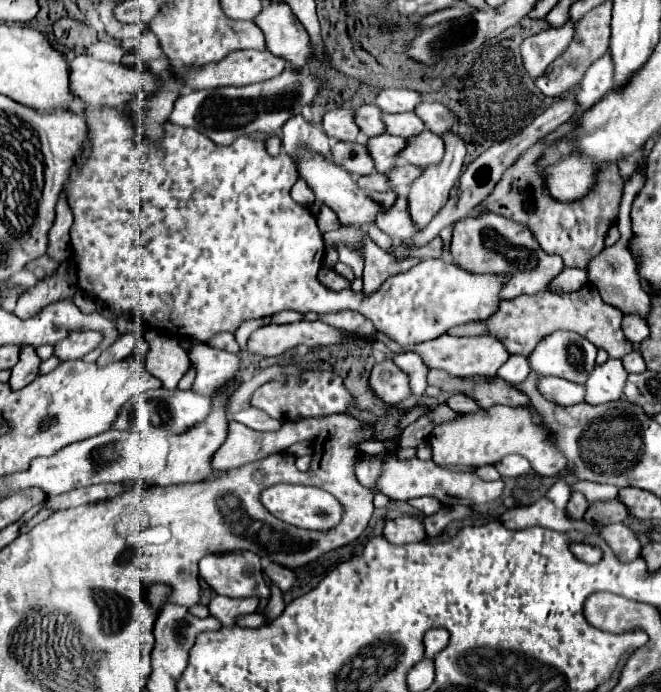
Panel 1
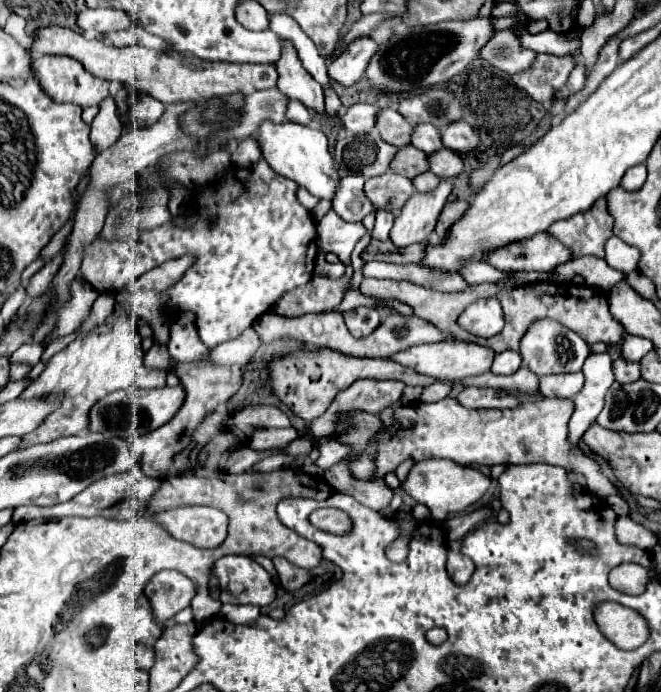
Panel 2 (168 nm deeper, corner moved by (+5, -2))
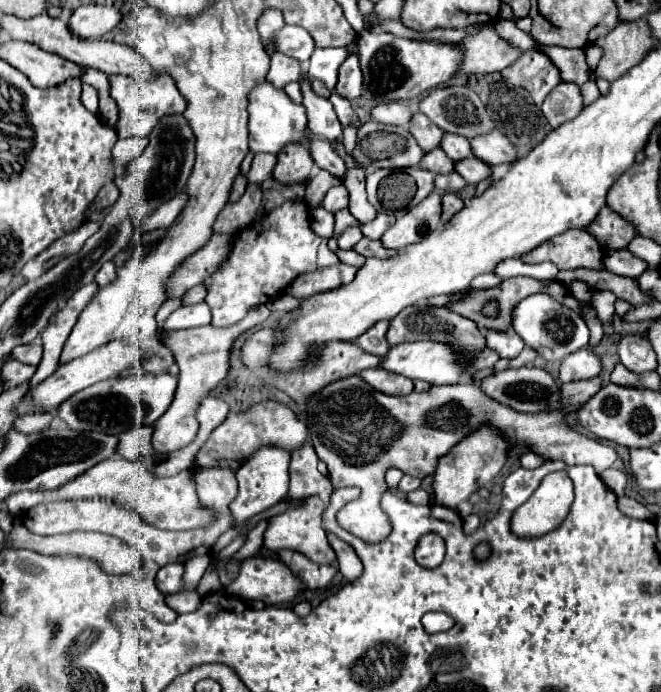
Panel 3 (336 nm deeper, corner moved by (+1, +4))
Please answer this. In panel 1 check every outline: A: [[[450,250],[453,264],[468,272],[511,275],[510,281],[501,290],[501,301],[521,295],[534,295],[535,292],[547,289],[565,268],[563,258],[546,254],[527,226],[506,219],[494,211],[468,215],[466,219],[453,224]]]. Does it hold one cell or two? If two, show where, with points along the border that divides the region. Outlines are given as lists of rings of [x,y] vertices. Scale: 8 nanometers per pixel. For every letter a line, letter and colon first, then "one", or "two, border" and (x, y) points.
A: one

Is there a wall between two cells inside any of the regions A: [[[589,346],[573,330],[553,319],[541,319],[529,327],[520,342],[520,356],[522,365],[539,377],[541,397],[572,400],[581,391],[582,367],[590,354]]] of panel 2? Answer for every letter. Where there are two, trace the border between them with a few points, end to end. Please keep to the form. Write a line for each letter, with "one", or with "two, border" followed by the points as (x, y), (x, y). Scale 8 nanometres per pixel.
A: two, border (581, 371), (559, 372), (539, 377)

